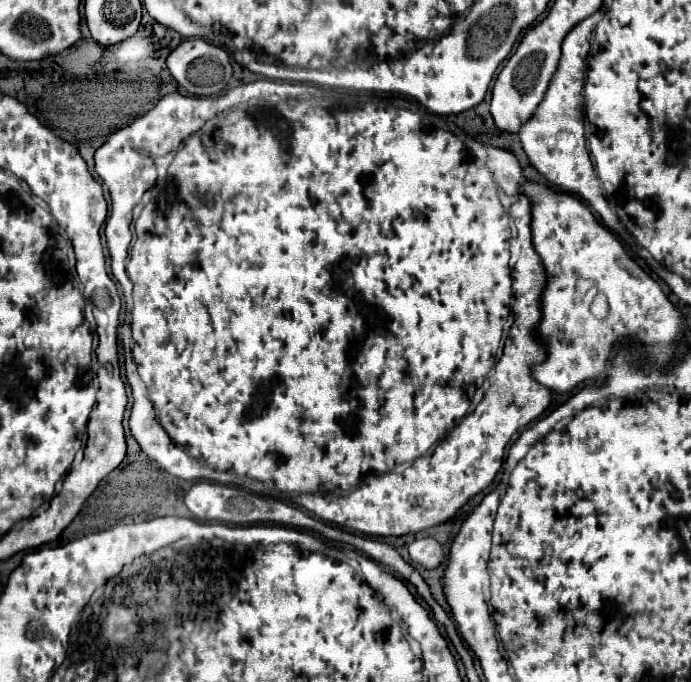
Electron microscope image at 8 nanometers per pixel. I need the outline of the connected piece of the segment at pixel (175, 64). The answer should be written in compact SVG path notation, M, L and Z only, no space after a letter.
M189 38L183 40L167 58L167 68L171 76L177 80L179 86L183 86L189 94L195 96L215 96L219 94L227 82L231 80L231 64L229 56L223 48L213 46L201 38Z

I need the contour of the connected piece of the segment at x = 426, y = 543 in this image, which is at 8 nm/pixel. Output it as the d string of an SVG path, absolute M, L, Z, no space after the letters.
M421 538L421 540L411 542L409 554L411 554L413 562L417 562L425 568L437 568L445 560L443 548L439 546L439 542L435 538Z

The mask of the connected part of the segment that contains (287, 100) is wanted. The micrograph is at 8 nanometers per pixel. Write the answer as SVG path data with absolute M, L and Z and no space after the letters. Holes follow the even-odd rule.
M267 79L231 88L219 98L191 98L181 96L179 92L165 94L153 110L139 116L127 128L111 134L109 140L95 152L95 172L107 184L111 194L111 216L105 226L105 238L111 254L111 270L117 282L123 286L125 294L131 294L133 288L133 307L130 312L126 311L123 327L128 328L125 330L126 334L123 332L121 341L125 348L127 380L133 390L129 428L141 450L169 474L183 480L211 480L247 488L256 494L263 494L258 492L258 486L261 486L267 496L285 494L287 498L291 498L295 494L291 502L313 512L319 520L343 526L365 536L403 536L445 524L469 498L485 490L495 480L503 464L505 446L509 444L513 434L521 432L547 410L547 406L551 404L551 392L545 386L537 384L529 372L529 368L541 362L545 356L543 346L533 336L533 330L539 322L539 298L545 284L545 272L531 244L531 202L519 192L519 184L523 182L521 166L511 152L482 144L475 139L477 138L465 134L463 130L457 130L457 126L447 122L443 116L437 116L425 108L417 108L417 112L413 112L397 106L387 98L327 92L307 83ZM155 180L156 184L160 184L151 190L151 202L143 208L141 216L134 220L135 204L141 200L143 192L155 184ZM213 192L219 194L219 200L215 200L215 196L209 200L209 194ZM509 242L513 258L510 262ZM511 312L515 316L515 322L513 319L513 326L509 328L503 345L503 356L497 362L503 327L509 315L512 317ZM381 322L385 326L383 340L379 346L369 348L369 344L377 338ZM363 352L365 362L359 358ZM486 379L491 381L491 388L485 392L477 408L467 414L471 398ZM199 394L217 394L217 398L201 398ZM371 474L385 476L361 486L361 482Z

